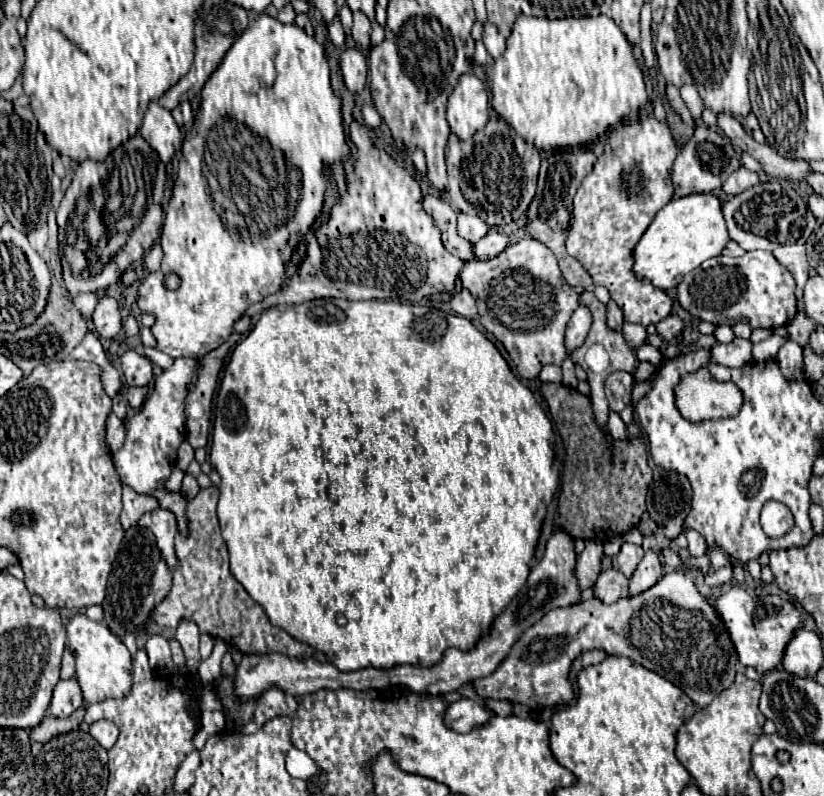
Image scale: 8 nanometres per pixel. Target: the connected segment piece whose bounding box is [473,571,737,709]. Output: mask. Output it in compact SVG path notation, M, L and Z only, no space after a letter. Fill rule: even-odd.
M669 571L651 589L637 597L625 597L611 605L605 605L597 599L589 599L545 613L513 643L509 655L499 663L499 667L491 675L477 679L473 687L485 699L507 699L511 703L521 703L531 709L569 703L573 699L569 667L575 657L591 649L603 649L607 651L607 655L629 657L635 663L641 663L643 667L659 673L677 687L683 685L681 689L697 707L709 705L709 701L713 701L717 693L721 693L733 683L737 673L737 653L733 649L733 643L729 641L725 625L721 625L721 619L717 617L717 613L713 613L711 603L699 595L695 583L683 571Z

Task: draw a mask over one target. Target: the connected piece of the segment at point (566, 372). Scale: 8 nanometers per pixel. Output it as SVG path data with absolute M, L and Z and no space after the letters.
M567 357L563 361L563 383L569 387L577 387L577 377L575 377L575 365L573 361Z

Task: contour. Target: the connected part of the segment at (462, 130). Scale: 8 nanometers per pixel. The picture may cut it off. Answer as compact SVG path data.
M461 75L445 107L451 133L461 139L469 139L477 129L483 129L489 119L487 87L475 75Z

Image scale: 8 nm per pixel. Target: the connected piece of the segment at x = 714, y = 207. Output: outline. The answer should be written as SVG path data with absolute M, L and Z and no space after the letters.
M697 193L677 197L657 213L649 229L643 233L633 249L633 273L639 279L649 281L661 291L669 291L681 283L681 279L699 267L703 261L721 255L729 235L721 213L721 203L711 193Z

